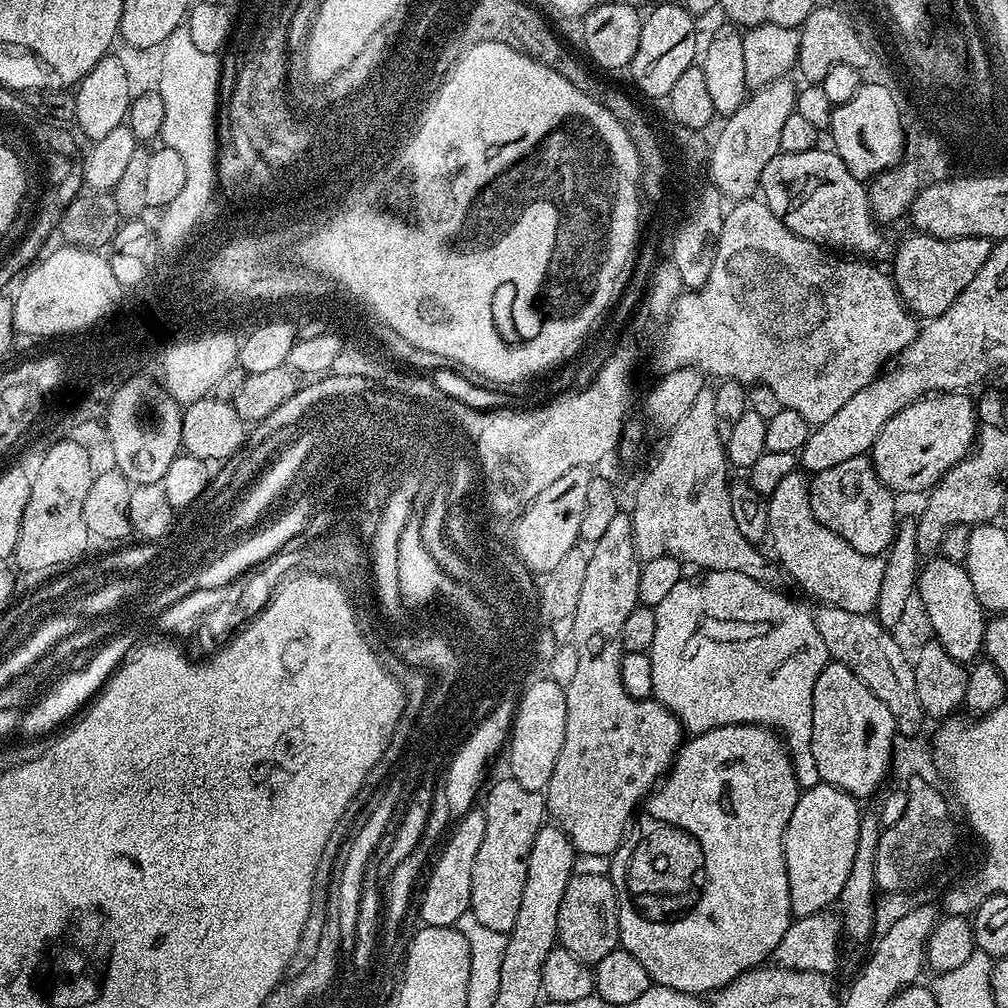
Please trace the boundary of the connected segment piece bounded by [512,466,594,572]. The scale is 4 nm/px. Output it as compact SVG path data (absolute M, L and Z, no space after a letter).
M574 466L574 470L566 470L558 482L546 486L536 495L533 501L524 508L528 516L519 516L524 519L520 525L520 533L513 534L513 541L520 541L520 546L514 550L530 567L549 572L570 554L570 550L577 547L580 540L582 526L582 509L586 506L586 493L594 475L592 468Z

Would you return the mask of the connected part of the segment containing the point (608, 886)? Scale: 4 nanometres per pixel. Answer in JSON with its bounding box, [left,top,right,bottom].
[556,874,620,966]

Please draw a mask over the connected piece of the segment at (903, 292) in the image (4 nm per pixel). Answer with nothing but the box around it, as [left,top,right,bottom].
[890,234,993,318]

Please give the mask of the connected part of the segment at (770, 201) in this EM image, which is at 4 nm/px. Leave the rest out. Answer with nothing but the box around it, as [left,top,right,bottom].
[759,146,882,254]

